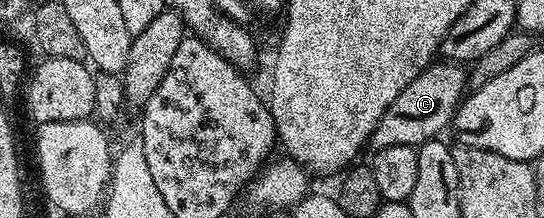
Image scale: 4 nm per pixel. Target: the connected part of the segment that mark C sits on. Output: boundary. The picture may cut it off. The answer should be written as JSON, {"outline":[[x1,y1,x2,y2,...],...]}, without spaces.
{"outline":[[445,59,431,63,423,73,416,75,416,79,412,79,412,83,408,83,408,87,404,87,404,91,400,91,400,95,396,95,396,99,392,99,392,107,384,111,380,123,376,123,372,131,369,148,377,151,401,145,417,147,426,141,435,140,441,134,438,132,453,122,454,114,457,113,467,89,468,73,461,64]]}

